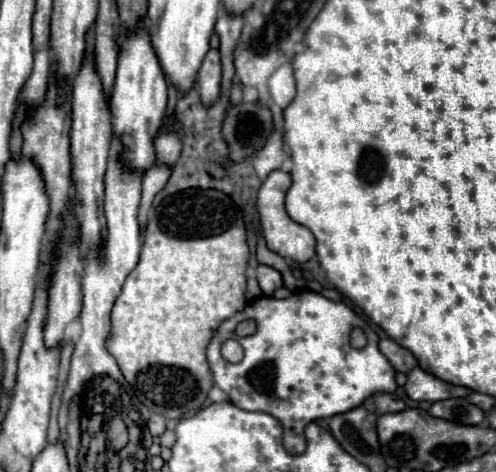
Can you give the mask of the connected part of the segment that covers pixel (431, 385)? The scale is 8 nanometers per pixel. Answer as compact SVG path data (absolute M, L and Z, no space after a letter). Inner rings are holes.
M414 367L408 373L408 381L404 385L406 393L414 401L442 401L450 397L466 397L472 391L466 387L456 387L450 383L444 383L442 379L434 377L432 373L424 371L422 367Z

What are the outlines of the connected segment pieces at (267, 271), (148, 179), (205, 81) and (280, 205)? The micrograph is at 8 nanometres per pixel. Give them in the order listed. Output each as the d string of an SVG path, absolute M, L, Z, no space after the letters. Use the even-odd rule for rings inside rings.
M258 265L256 277L258 277L260 289L264 291L264 295L270 295L278 287L282 287L282 273L272 269L272 267L268 267L268 265Z
M158 163L158 165L154 165L152 169L148 169L144 173L144 179L142 179L142 201L140 201L140 211L138 211L138 221L140 221L142 233L144 233L146 223L148 223L150 205L152 205L154 197L166 187L170 175L172 175L172 167L164 165L164 163Z
M210 49L204 57L204 63L198 71L198 81L196 81L196 89L200 93L200 101L202 101L204 107L210 107L218 99L220 77L222 77L220 53L216 49Z
M272 171L258 191L258 213L260 213L260 223L262 223L262 231L264 231L264 239L266 239L268 249L282 255L284 259L290 259L296 263L306 263L316 253L314 251L316 241L314 241L314 235L304 225L292 221L284 209L284 197L286 197L290 183L292 183L292 179L288 173Z

